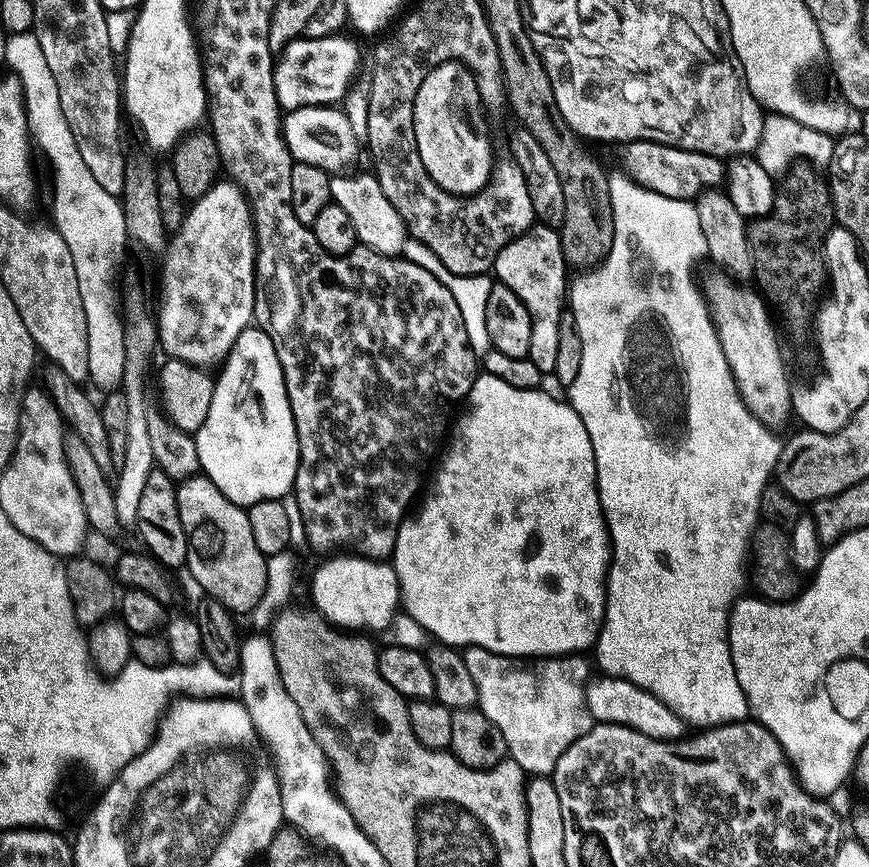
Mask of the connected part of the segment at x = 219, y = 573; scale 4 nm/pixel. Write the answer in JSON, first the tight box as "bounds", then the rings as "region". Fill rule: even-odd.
{"bounds":[176,474,267,613],"region":[[[203,474],[179,481],[176,497],[178,518],[182,518],[182,530],[186,530],[188,539],[186,572],[196,579],[197,586],[204,591],[201,593],[222,602],[229,612],[252,613],[262,594],[266,594],[267,562],[254,543],[247,511],[230,502],[230,498]]]}

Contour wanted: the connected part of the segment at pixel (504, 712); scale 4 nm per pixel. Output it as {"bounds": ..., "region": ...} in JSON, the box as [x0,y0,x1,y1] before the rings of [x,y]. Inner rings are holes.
{"bounds":[462,645,594,777],"region":[[[467,645],[462,655],[466,662],[466,671],[474,678],[476,687],[476,704],[480,711],[502,730],[502,738],[506,738],[508,756],[525,774],[551,777],[554,766],[562,754],[582,734],[591,730],[594,723],[588,703],[585,687],[590,679],[588,664],[580,654],[569,654],[559,658],[521,658],[503,656],[497,652],[486,650],[482,646]]]}

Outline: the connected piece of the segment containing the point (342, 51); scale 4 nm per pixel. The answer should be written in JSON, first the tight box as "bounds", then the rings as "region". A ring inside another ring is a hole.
{"bounds":[272,34,360,109],"region":[[[344,34],[310,38],[303,35],[290,41],[275,57],[272,77],[276,100],[281,109],[308,108],[317,106],[336,106],[343,101],[349,89],[353,87],[352,75],[356,72],[356,63],[360,54],[356,44],[347,40]]]}

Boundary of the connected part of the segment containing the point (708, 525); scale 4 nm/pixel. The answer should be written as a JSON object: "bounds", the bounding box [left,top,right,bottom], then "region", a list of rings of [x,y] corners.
{"bounds":[567,174,778,729],"region":[[[623,174],[609,175],[608,189],[610,190],[610,202],[614,214],[614,238],[612,249],[604,263],[598,268],[585,271],[577,280],[573,279],[570,284],[570,310],[574,314],[574,322],[578,326],[578,338],[582,338],[582,367],[578,370],[578,378],[574,378],[572,384],[567,385],[567,399],[573,410],[582,418],[582,426],[586,426],[586,434],[590,434],[590,446],[594,446],[594,462],[596,463],[596,489],[600,495],[600,505],[604,511],[604,520],[608,524],[608,535],[612,542],[612,562],[608,565],[608,579],[606,581],[606,595],[604,598],[604,625],[600,627],[600,636],[594,645],[596,660],[600,663],[599,671],[606,676],[617,676],[619,680],[628,680],[634,686],[654,694],[674,714],[678,714],[685,725],[697,724],[697,729],[715,728],[717,724],[734,724],[749,719],[748,700],[742,694],[742,686],[738,686],[738,674],[734,674],[734,662],[730,658],[730,646],[728,645],[728,613],[732,611],[732,605],[740,599],[744,588],[744,556],[746,560],[746,538],[744,542],[744,527],[747,524],[755,525],[761,515],[760,495],[770,481],[773,479],[778,459],[778,440],[776,444],[775,435],[770,434],[769,429],[763,427],[759,420],[755,419],[751,412],[747,411],[743,403],[738,402],[736,383],[732,377],[730,366],[726,362],[726,354],[722,354],[722,346],[718,342],[716,328],[712,325],[712,313],[708,311],[708,304],[704,301],[701,289],[692,278],[692,266],[696,259],[707,253],[706,238],[702,234],[702,226],[698,226],[698,210],[695,203],[690,200],[675,200],[666,198],[662,194],[654,194],[649,188],[643,188],[641,184],[635,184]]]}

